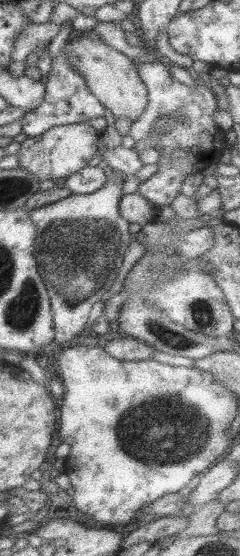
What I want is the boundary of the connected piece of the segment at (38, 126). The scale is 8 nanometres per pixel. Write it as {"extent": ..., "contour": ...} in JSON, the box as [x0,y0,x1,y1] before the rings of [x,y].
{"extent":[20,45,104,137],"contour":[[[63,45],[57,56],[52,58],[47,83],[44,84],[43,100],[37,108],[25,112],[20,118],[21,132],[27,137],[39,136],[54,126],[73,124],[77,121],[87,122],[90,118],[103,116],[104,106],[88,91],[83,77],[72,67],[68,56],[70,56],[70,48]]]}

